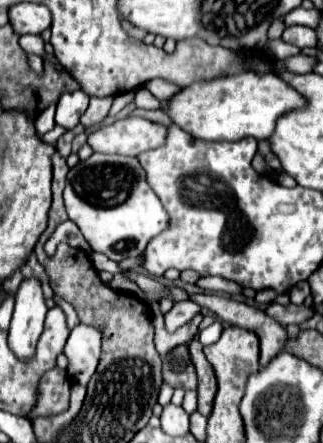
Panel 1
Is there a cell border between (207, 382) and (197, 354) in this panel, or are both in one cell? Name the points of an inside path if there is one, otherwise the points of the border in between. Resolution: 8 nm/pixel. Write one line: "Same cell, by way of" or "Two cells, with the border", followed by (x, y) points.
Same cell, by way of (207, 368)

